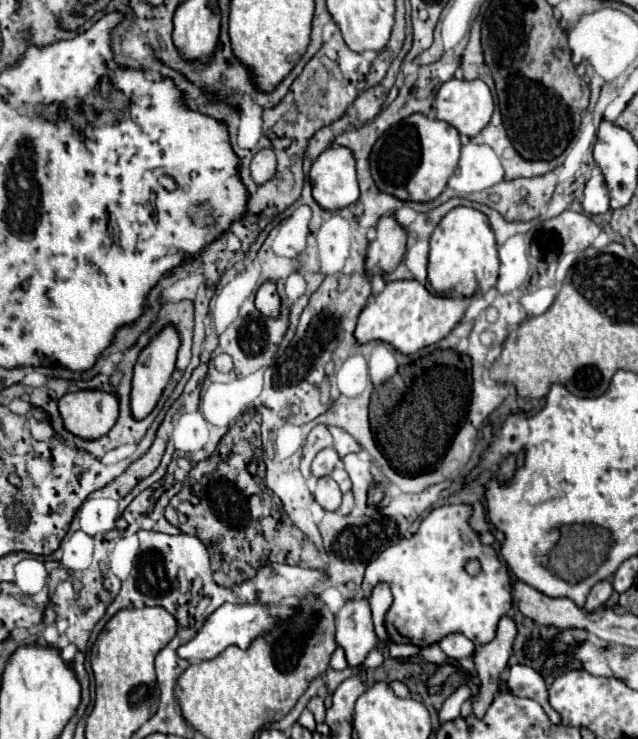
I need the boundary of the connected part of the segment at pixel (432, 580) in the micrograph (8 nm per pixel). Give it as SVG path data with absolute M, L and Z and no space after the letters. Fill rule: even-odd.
M448 504L448 506L434 508L420 522L418 532L410 540L402 540L390 548L386 548L366 568L364 586L362 586L366 598L370 598L370 592L374 590L374 586L378 582L388 584L392 590L394 602L384 618L386 632L392 642L398 642L398 644L410 642L418 648L424 648L424 646L440 642L448 634L460 632L466 638L470 638L476 646L484 646L496 636L496 626L498 626L500 618L506 616L512 608L512 576L510 576L506 564L502 564L498 560L496 550L492 546L484 546L480 542L480 534L470 528L468 520L470 520L472 512L474 512L474 508L470 504ZM472 558L476 558L482 566L482 572L478 576L470 576L464 570L466 562Z

